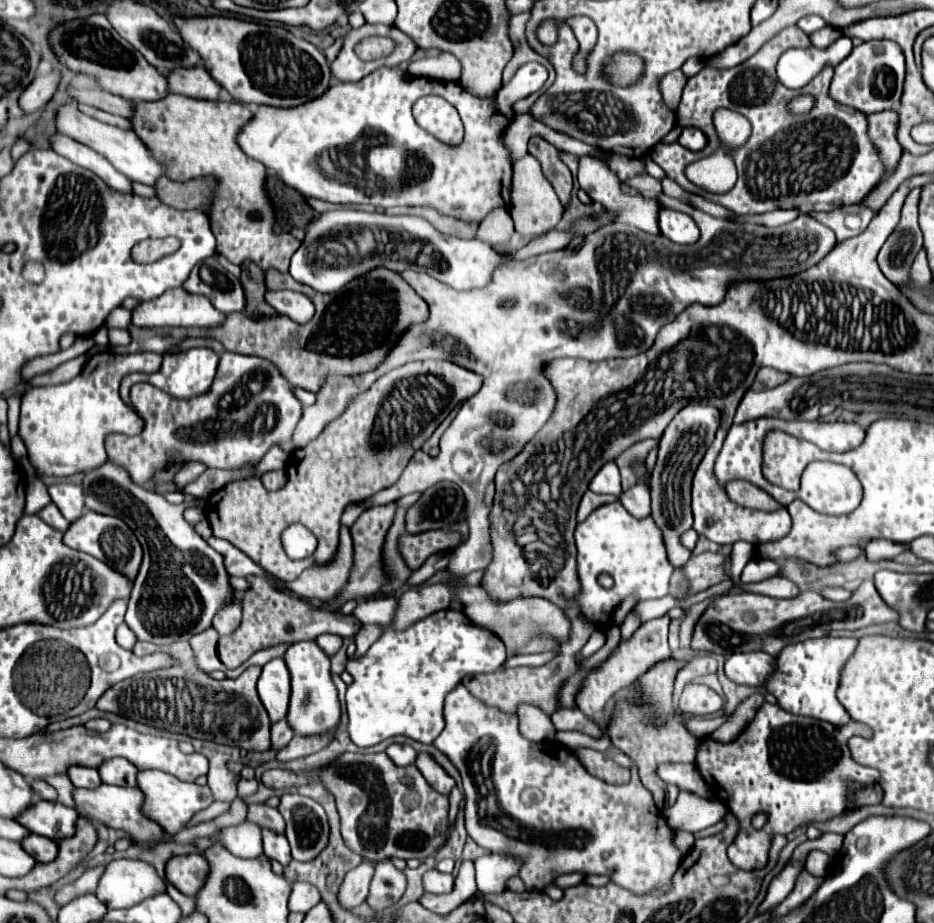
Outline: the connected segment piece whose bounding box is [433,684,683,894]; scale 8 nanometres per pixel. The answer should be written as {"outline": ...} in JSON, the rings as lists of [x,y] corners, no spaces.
{"outline":[[[459,684],[447,698],[445,698],[445,730],[435,738],[433,746],[437,750],[441,750],[451,762],[453,766],[459,770],[461,780],[463,780],[463,792],[465,792],[465,828],[467,834],[485,850],[489,852],[497,852],[503,856],[511,856],[511,858],[519,858],[521,860],[521,868],[519,868],[519,878],[525,882],[527,890],[543,890],[545,884],[553,882],[557,876],[565,874],[565,872],[583,872],[583,874],[607,874],[611,876],[611,882],[621,884],[623,888],[629,888],[631,892],[649,892],[655,886],[659,888],[669,888],[671,876],[673,872],[679,868],[683,854],[673,846],[671,838],[673,838],[673,830],[665,824],[665,816],[661,816],[661,810],[655,806],[651,792],[641,784],[639,776],[637,776],[637,768],[631,768],[631,782],[625,786],[611,786],[595,776],[591,776],[581,764],[579,760],[573,756],[573,752],[569,748],[565,748],[559,742],[529,742],[525,738],[521,738],[519,730],[517,730],[517,716],[505,716],[503,712],[497,712],[497,708],[485,708],[483,704],[477,704],[477,700],[467,692],[467,688],[463,684]]]}

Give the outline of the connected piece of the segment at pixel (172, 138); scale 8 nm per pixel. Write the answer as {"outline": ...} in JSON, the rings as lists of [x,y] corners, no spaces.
{"outline":[[[169,94],[165,100],[157,100],[157,104],[135,104],[137,108],[137,120],[133,120],[133,130],[141,134],[145,144],[149,144],[151,152],[169,168],[169,178],[177,182],[185,182],[197,176],[213,174],[219,178],[219,188],[215,196],[215,206],[211,208],[211,228],[217,238],[217,252],[225,256],[231,264],[241,266],[245,260],[255,262],[263,270],[273,266],[279,272],[289,270],[289,260],[295,254],[295,250],[301,246],[301,242],[289,232],[276,234],[273,231],[275,226],[275,208],[269,198],[265,180],[267,170],[261,162],[249,158],[239,146],[237,146],[237,132],[243,130],[243,126],[253,118],[251,108],[247,108],[241,102],[224,102],[208,100],[189,100],[187,96]]]}

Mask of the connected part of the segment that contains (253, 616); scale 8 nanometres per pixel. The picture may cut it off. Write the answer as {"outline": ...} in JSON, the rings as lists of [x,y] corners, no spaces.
{"outline":[[[249,576],[247,580],[251,582],[251,588],[243,598],[243,622],[231,636],[219,638],[219,658],[225,666],[237,668],[261,648],[271,648],[277,644],[295,644],[301,640],[317,638],[325,632],[339,634],[341,638],[355,638],[361,630],[361,624],[353,616],[343,616],[331,610],[315,610],[301,600],[293,600],[273,590],[273,586],[269,586],[263,578]]]}

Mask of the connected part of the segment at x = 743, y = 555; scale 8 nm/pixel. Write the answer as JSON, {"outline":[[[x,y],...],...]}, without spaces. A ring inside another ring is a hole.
{"outline":[[[735,542],[733,544],[733,552],[731,552],[731,580],[737,584],[739,582],[739,574],[743,572],[743,568],[747,566],[747,562],[753,558],[755,548],[749,542]]]}

